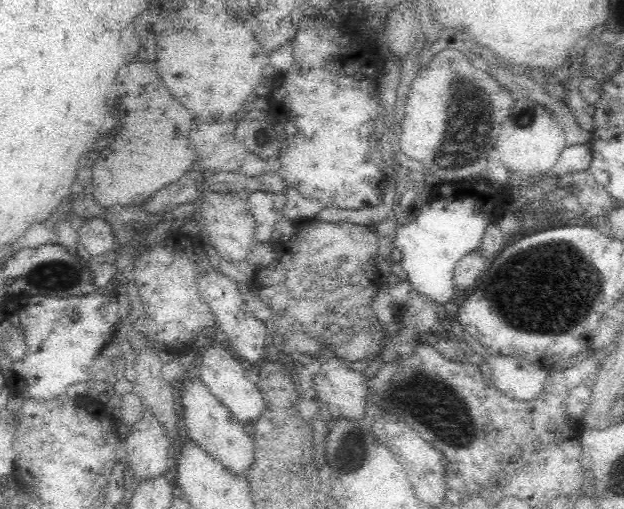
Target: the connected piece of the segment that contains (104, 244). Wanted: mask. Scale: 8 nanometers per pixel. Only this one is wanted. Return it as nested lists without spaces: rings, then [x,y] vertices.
[[[101,218],[82,220],[78,240],[81,251],[88,258],[102,258],[106,251],[115,250],[111,226]]]

